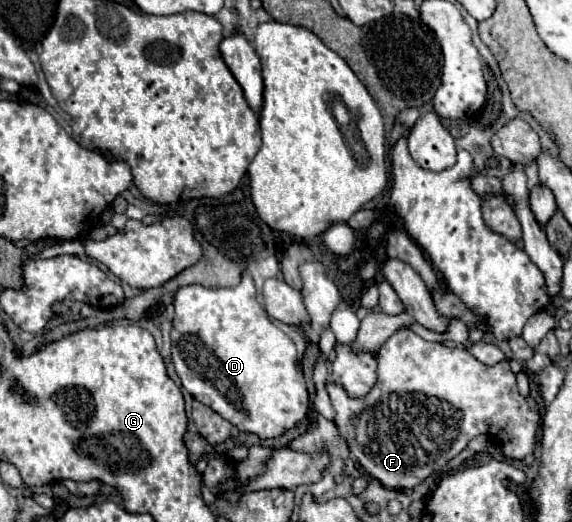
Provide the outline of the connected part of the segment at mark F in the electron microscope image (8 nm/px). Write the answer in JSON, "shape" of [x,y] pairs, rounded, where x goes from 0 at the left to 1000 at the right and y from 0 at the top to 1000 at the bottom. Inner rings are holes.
{"shape":[[[698,630],[691,642],[684,642],[677,649],[677,657],[663,669],[659,676],[659,699],[663,699],[663,722],[659,722],[659,734],[656,741],[649,745],[649,753],[635,764],[614,764],[600,741],[586,738],[586,734],[572,734],[572,753],[579,761],[579,772],[582,772],[582,784],[586,784],[586,814],[589,822],[596,826],[596,833],[603,837],[607,852],[610,852],[610,864],[621,872],[621,879],[631,887],[631,895],[656,918],[663,918],[673,933],[684,933],[684,937],[722,937],[729,933],[740,918],[747,918],[757,902],[778,895],[795,872],[802,872],[816,849],[837,833],[837,830],[855,830],[855,833],[865,833],[865,841],[879,841],[879,868],[883,875],[893,875],[893,879],[918,879],[921,872],[928,872],[939,856],[939,818],[942,818],[942,791],[939,791],[939,776],[932,768],[932,761],[918,764],[907,757],[907,745],[904,745],[904,734],[900,734],[900,718],[893,715],[890,707],[890,695],[879,688],[872,692],[869,699],[862,703],[851,703],[844,695],[837,695],[813,665],[781,665],[774,657],[750,657],[743,649],[736,649],[733,642],[726,642],[722,634],[715,630]]]}

